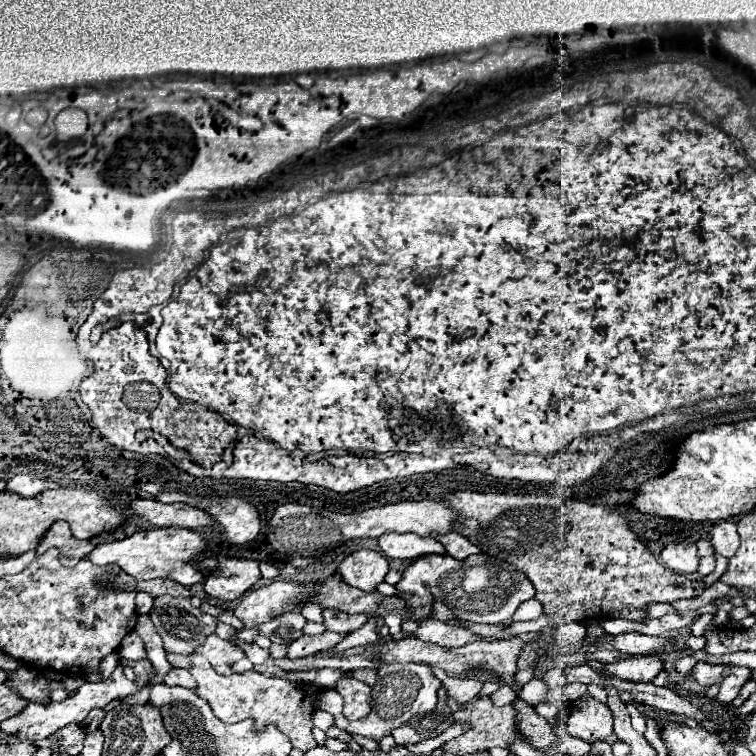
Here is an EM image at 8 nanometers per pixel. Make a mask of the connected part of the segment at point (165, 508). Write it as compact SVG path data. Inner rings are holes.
M137 499L129 503L129 507L141 515L145 521L149 521L155 527L187 527L187 529L203 529L211 527L215 519L197 507L191 507L187 503L161 503L157 499Z

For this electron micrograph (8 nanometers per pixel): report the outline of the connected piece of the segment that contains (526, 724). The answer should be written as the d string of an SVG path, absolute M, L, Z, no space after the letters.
M517 699L513 701L513 705L517 705L517 711L521 713L521 733L525 733L525 737L529 739L529 743L543 751L547 749L553 741L555 741L555 733L553 727L535 713L535 709L531 705L527 705L525 701Z

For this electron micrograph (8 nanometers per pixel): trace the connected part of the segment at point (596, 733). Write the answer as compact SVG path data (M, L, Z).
M591 695L571 703L571 713L565 719L565 729L587 743L601 739L611 745L617 741L617 735L613 733L611 709Z

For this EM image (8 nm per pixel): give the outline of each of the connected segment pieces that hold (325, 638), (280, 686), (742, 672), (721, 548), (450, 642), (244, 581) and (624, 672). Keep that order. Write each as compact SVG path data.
M325 631L323 635L317 635L317 637L303 635L297 641L289 643L285 657L291 659L291 661L297 661L297 659L303 659L303 657L309 657L309 655L317 655L317 653L327 651L333 645L337 645L341 639L343 639L343 635L329 633L329 631Z
M191 653L191 669L189 673L195 677L197 687L195 693L205 699L213 713L225 721L225 723L235 723L235 721L243 721L243 719L255 719L255 725L261 729L269 723L277 725L281 733L285 733L289 737L289 741L293 743L295 749L301 749L303 753L317 747L311 731L313 731L313 713L315 713L315 705L317 699L321 697L321 693L325 691L325 687L315 685L315 683L293 683L281 677L265 677L259 671L245 671L245 673L233 673L231 677L219 675L209 661L199 655L199 653Z
M735 667L733 673L723 681L723 685L721 685L719 695L715 697L715 701L719 701L719 703L731 703L739 695L743 683L749 677L751 677L751 669L747 669L747 667Z
M721 521L717 523L711 531L709 531L709 539L715 547L715 553L723 555L723 557L731 557L737 551L739 545L739 533L735 523L731 521Z
M421 621L419 629L413 635L423 639L423 641L437 643L437 645L441 645L445 649L461 647L467 641L473 639L473 635L469 631L453 627L453 625L447 625L447 623L441 623L441 621Z
M211 559L205 567L205 593L221 601L235 601L259 579L259 563L253 559Z
M643 655L643 657L627 657L617 663L603 665L607 673L613 677L633 681L633 683L649 683L663 669L659 655Z

